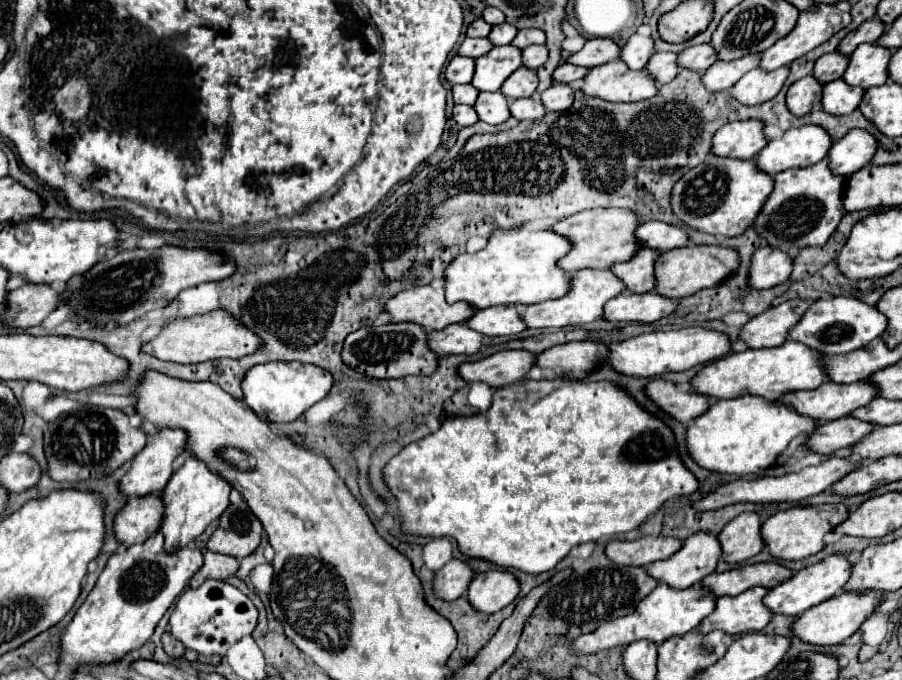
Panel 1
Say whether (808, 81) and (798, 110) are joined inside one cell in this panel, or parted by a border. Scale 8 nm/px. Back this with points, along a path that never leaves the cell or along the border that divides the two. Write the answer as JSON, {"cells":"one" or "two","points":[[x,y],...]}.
{"cells":"one","points":[[797,105]]}

